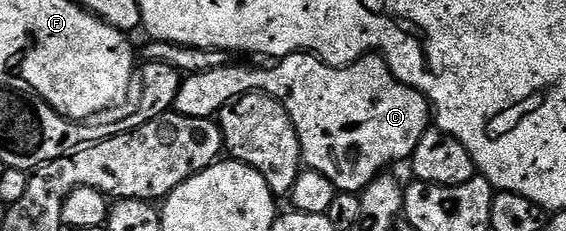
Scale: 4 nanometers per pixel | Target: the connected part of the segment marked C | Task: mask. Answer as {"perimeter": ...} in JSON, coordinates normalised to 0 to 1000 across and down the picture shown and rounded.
{"perimeter":[[[534,225],[511,234],[481,273],[477,303],[454,286],[410,286],[399,277],[366,312],[332,325],[309,416],[306,476],[339,511],[376,511],[410,424],[458,390],[493,433],[521,537],[521,571],[532,610],[532,680],[537,714],[557,745],[571,745],[578,779],[599,831],[636,844],[670,753],[682,749],[693,701],[728,688],[740,606],[761,558],[761,463],[756,424],[719,364],[701,351],[680,255],[666,225],[647,225],[618,286],[580,286],[557,234]]]}

